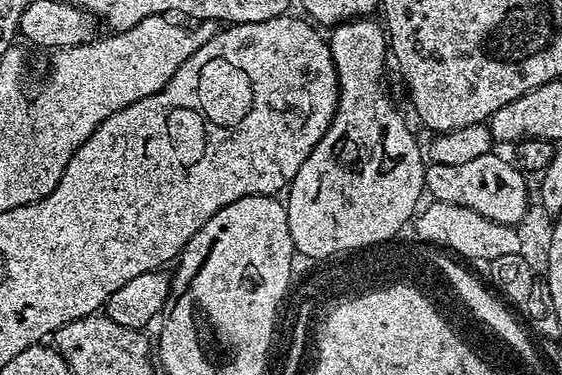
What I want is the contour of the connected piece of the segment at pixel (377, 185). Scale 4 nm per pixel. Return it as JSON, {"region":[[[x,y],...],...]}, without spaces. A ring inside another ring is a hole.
{"region":[[[358,18],[336,25],[332,32],[333,36],[330,35],[328,37],[328,42],[329,49],[333,55],[333,61],[337,67],[337,82],[339,85],[337,113],[333,116],[333,121],[327,130],[327,134],[323,134],[319,146],[315,146],[315,150],[309,155],[307,162],[303,162],[303,166],[299,166],[299,174],[295,174],[295,178],[290,182],[287,189],[287,195],[292,199],[290,220],[292,221],[293,236],[296,236],[297,239],[297,252],[304,249],[305,252],[313,253],[314,255],[333,252],[333,249],[346,248],[348,245],[369,243],[369,240],[374,240],[379,246],[384,245],[385,240],[391,239],[408,220],[410,223],[414,219],[415,213],[422,203],[421,192],[423,196],[423,193],[426,191],[425,174],[427,171],[427,160],[423,155],[423,148],[421,150],[420,146],[417,145],[417,140],[413,137],[413,132],[409,129],[408,122],[401,117],[400,110],[393,105],[392,98],[385,93],[385,88],[381,85],[385,80],[385,56],[387,60],[387,33],[384,27],[378,21],[376,24],[373,18]]]}

